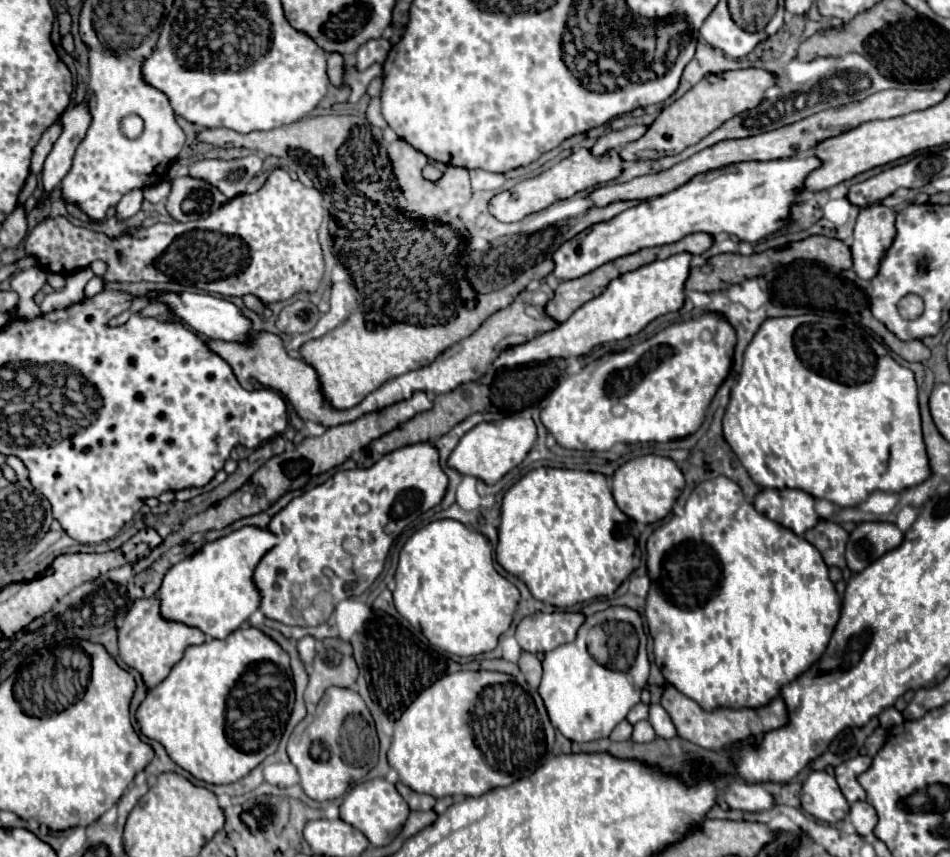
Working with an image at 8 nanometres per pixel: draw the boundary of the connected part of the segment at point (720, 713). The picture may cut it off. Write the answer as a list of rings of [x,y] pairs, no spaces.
[[[664,684],[660,704],[668,712],[668,716],[672,718],[680,738],[690,740],[706,750],[726,750],[726,746],[734,744],[738,740],[744,740],[748,736],[756,736],[760,740],[764,732],[780,728],[786,724],[786,704],[780,696],[772,698],[766,706],[760,706],[760,708],[740,708],[740,710],[714,708],[714,710],[706,712],[694,700],[686,698],[682,692],[678,692],[672,684]]]

